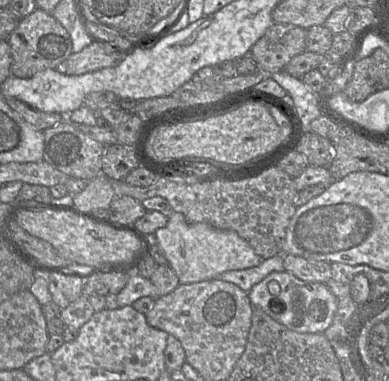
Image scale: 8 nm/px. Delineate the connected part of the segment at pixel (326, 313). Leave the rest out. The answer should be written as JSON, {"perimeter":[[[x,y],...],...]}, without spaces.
{"perimeter":[[[287,271],[272,272],[248,292],[251,304],[298,333],[324,333],[332,324],[338,300],[324,283],[309,283]]]}

